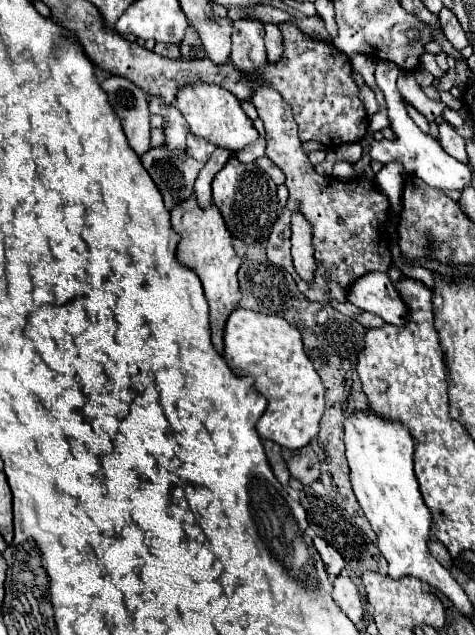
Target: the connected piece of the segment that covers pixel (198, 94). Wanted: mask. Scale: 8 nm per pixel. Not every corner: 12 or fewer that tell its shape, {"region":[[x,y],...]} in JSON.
{"region":[[210,83],[178,89],[196,137],[232,155],[258,139],[240,101]]}

